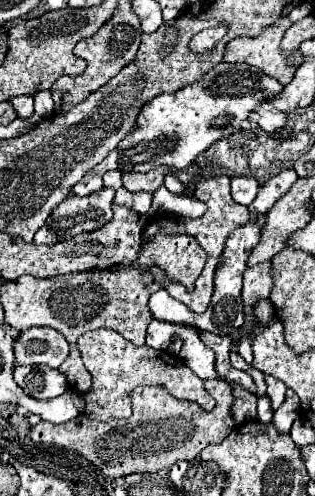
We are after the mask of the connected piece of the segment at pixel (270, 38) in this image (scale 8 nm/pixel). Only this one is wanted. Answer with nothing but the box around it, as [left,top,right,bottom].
[225,17,295,85]

